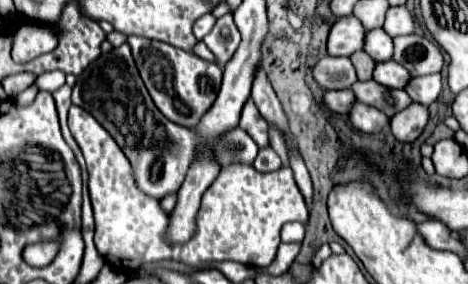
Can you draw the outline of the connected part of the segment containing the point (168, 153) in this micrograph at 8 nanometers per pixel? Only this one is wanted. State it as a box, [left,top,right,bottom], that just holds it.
[72,44,194,198]

